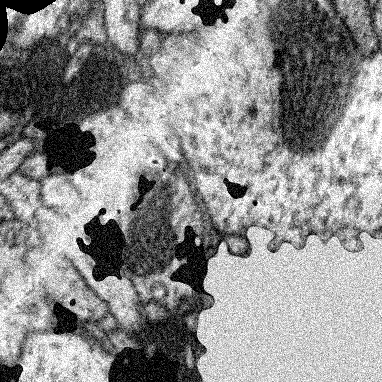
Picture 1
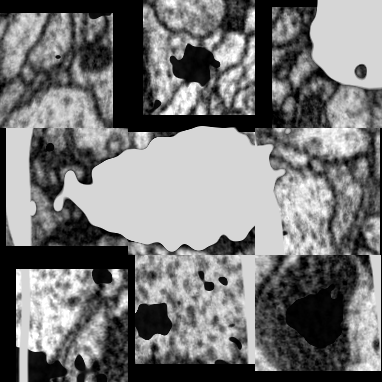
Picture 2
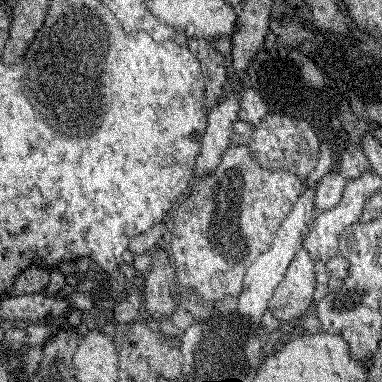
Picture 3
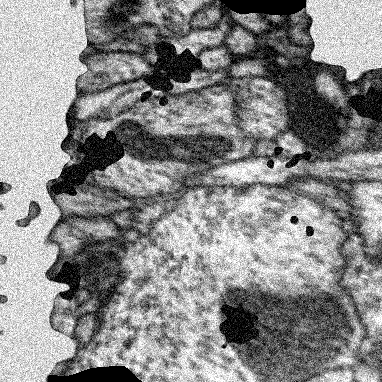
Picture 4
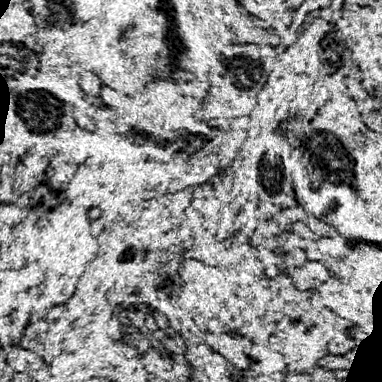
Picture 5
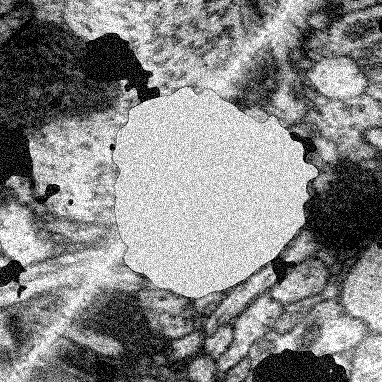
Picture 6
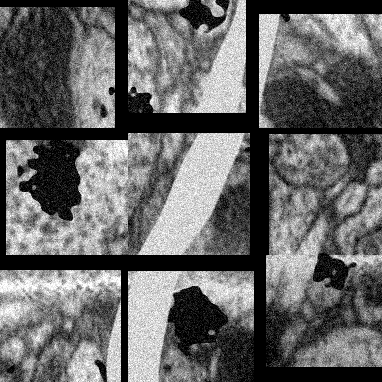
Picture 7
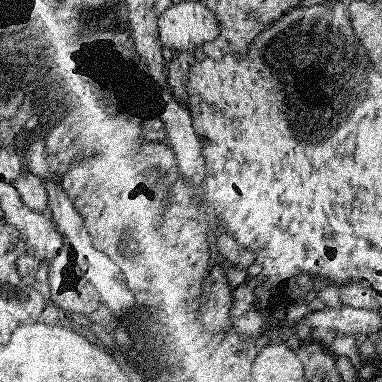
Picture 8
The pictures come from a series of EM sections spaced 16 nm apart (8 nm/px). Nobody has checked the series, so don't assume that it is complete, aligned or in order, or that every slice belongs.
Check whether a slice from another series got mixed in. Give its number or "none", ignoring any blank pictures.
5

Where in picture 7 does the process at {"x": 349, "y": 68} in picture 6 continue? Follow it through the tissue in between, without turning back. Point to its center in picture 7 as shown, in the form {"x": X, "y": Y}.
{"x": 86, "y": 371}

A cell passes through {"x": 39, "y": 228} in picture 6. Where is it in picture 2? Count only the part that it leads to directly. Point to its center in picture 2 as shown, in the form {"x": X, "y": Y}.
{"x": 327, "y": 135}

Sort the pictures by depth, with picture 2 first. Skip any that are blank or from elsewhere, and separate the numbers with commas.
2, 1, 7, 3, 8, 4, 6

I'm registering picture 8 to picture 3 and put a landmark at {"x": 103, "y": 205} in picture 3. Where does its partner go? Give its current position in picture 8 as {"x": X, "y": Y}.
{"x": 291, "y": 218}

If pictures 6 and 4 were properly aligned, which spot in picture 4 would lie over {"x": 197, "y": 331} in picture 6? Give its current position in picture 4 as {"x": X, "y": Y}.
{"x": 235, "y": 76}

